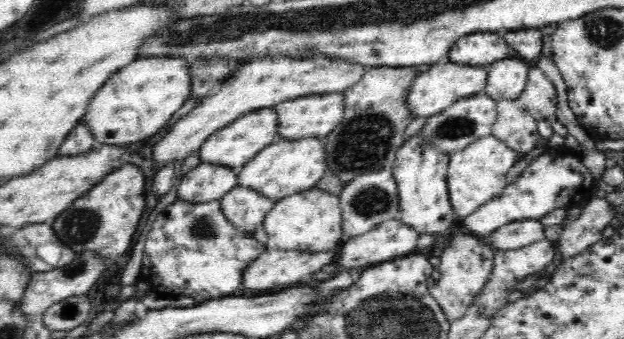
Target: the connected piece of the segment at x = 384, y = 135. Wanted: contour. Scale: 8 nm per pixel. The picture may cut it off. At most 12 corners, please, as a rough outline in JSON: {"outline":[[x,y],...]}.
{"outline":[[413,66],[365,67],[342,92],[326,174],[392,168],[415,118]]}

